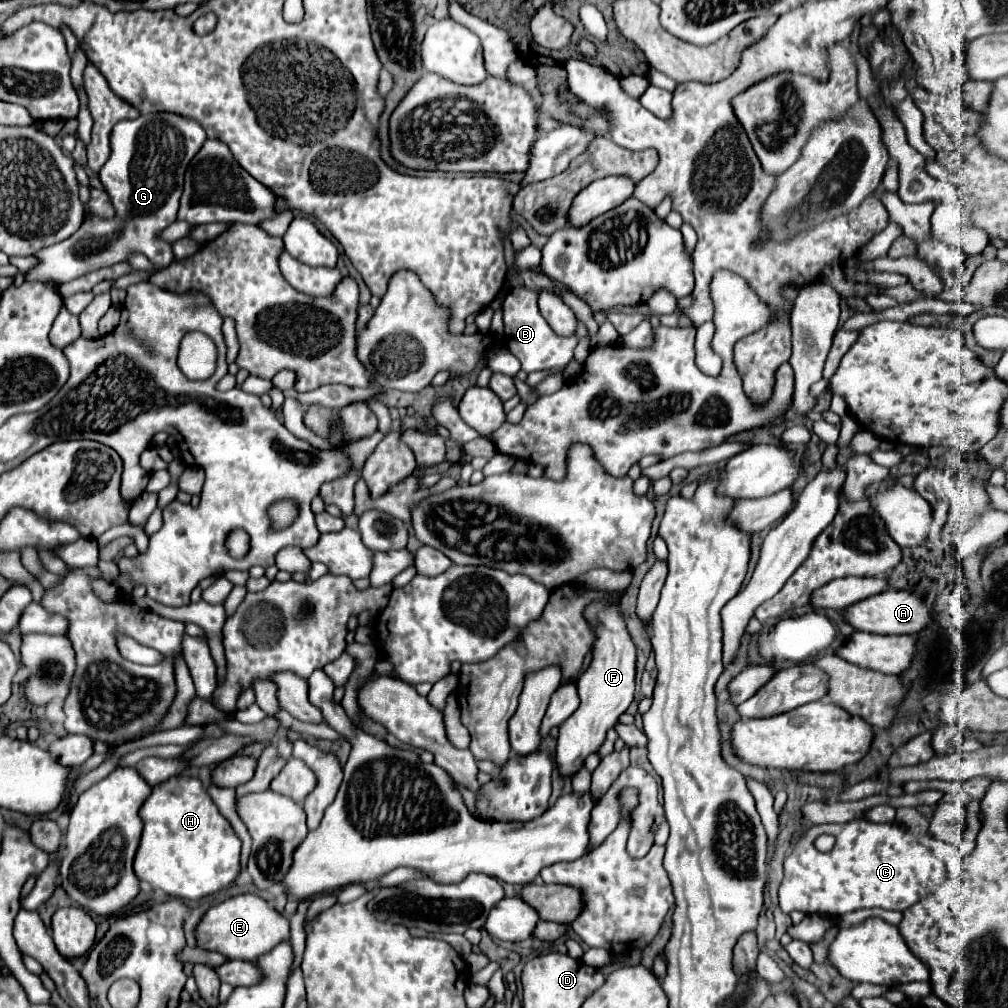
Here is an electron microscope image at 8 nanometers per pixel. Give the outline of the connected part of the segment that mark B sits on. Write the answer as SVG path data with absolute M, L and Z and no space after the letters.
M515 288L509 290L503 300L503 320L505 320L505 346L511 354L515 354L521 362L521 368L525 372L535 370L549 370L555 366L567 366L573 360L573 350L579 342L577 336L563 338L557 336L551 326L545 322L545 318L539 312L537 306L539 294L527 288Z

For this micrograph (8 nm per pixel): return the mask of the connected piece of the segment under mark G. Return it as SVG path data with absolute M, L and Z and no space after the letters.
M151 112L145 116L139 116L135 120L121 120L115 124L111 132L111 156L99 170L99 180L105 188L105 192L111 198L111 204L115 208L113 218L101 218L97 214L85 214L83 226L67 240L47 246L35 254L37 264L25 274L25 280L37 280L37 282L53 282L63 284L69 280L75 280L83 274L89 274L91 270L99 270L105 266L113 266L119 262L125 262L131 254L145 254L155 266L165 268L173 260L173 246L171 242L165 242L159 238L159 234L173 224L179 210L179 198L183 194L183 176L187 170L187 164L191 158L199 152L203 142L207 140L203 126L195 122L193 118L183 118L179 114L167 114L167 112Z

